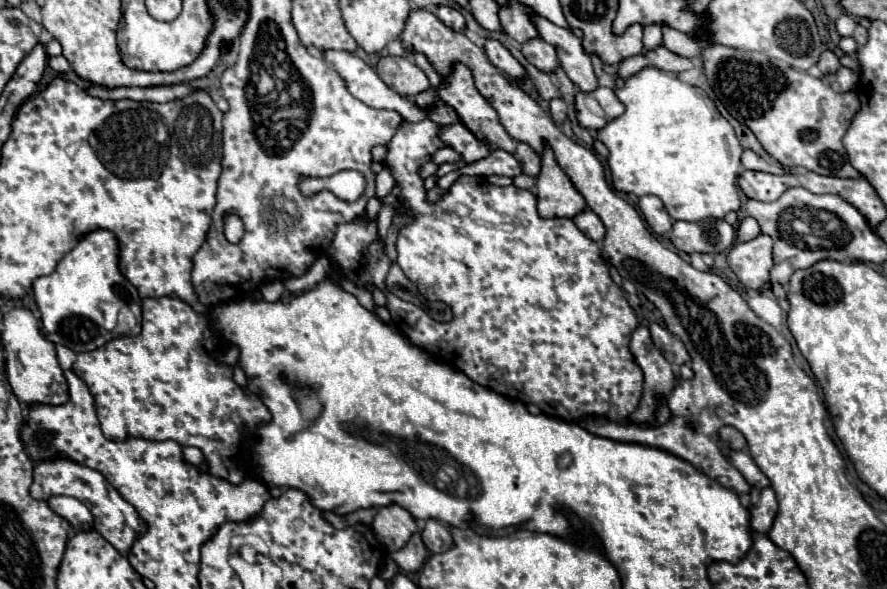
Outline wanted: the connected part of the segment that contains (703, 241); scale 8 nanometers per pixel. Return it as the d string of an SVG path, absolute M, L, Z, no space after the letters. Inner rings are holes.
M707 218L701 222L675 222L671 242L677 250L693 254L717 254L735 244L735 228L725 220Z

